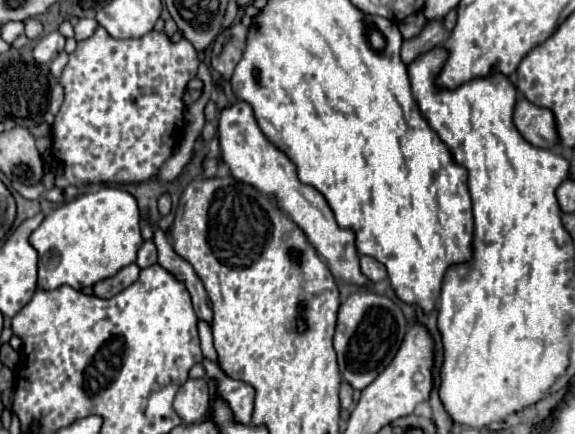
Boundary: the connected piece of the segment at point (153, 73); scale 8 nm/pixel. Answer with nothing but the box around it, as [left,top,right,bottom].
[51,27,199,185]

